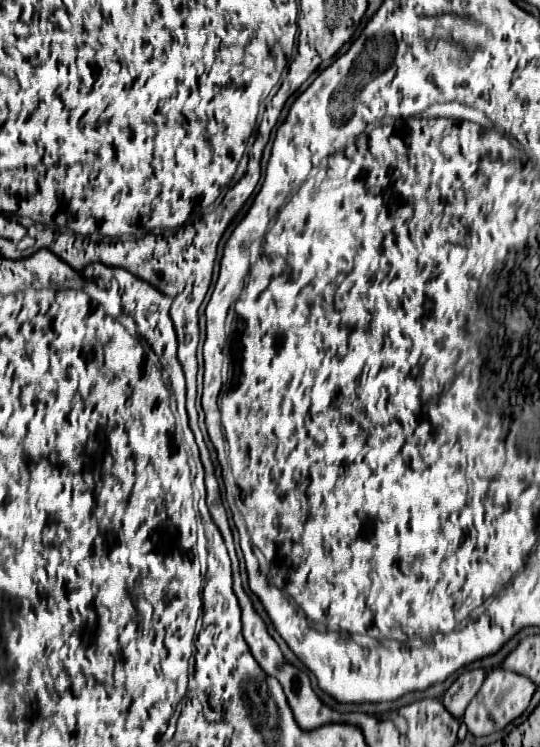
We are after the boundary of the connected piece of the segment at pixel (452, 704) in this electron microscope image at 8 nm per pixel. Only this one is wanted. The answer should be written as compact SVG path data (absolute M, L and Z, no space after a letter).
M469 670L469 672L463 672L455 682L453 686L443 694L441 702L445 706L445 710L461 720L463 718L463 712L467 708L467 704L471 702L471 698L477 694L477 690L481 688L485 680L485 670Z

